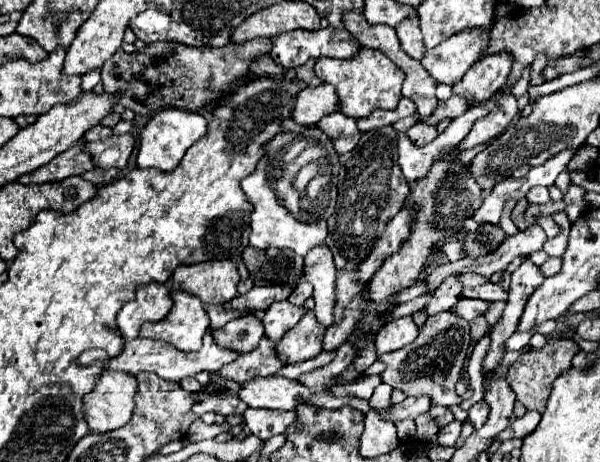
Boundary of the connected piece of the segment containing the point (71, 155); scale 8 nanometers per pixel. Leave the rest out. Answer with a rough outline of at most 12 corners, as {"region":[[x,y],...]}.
{"region":[[84,140],[46,166],[18,178],[22,184],[60,182],[90,170]]}

